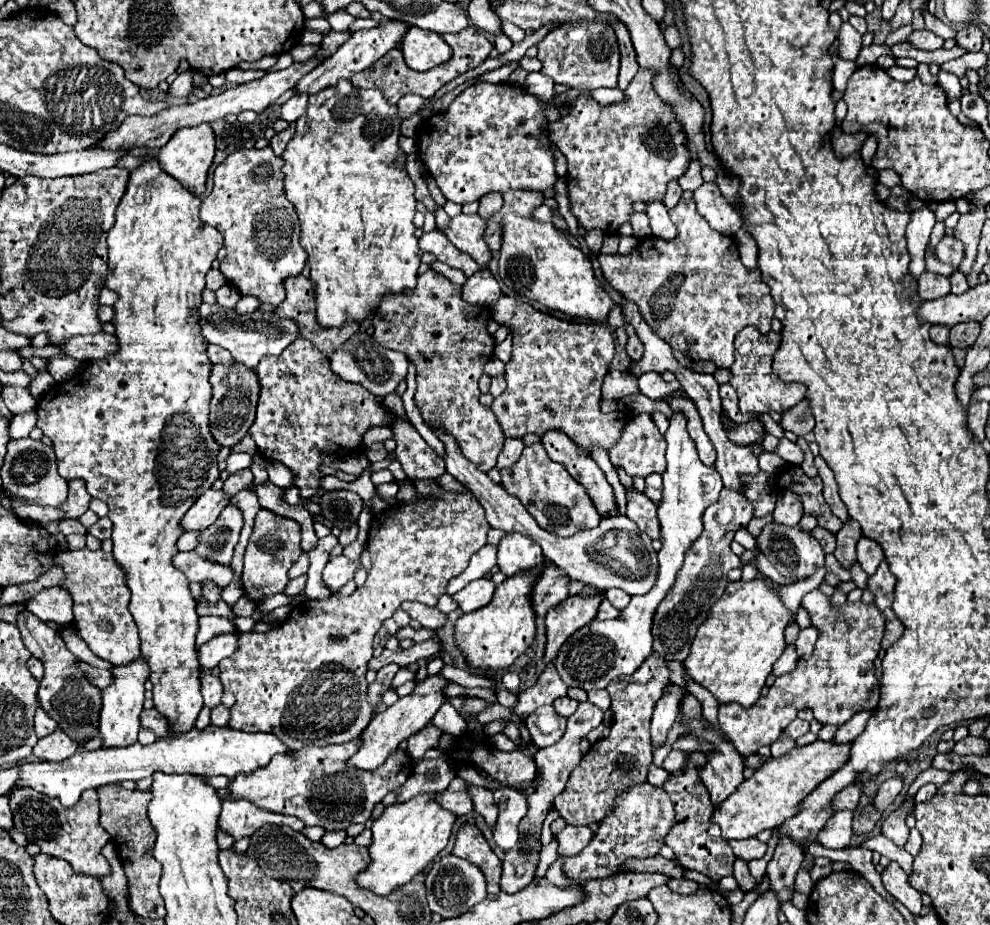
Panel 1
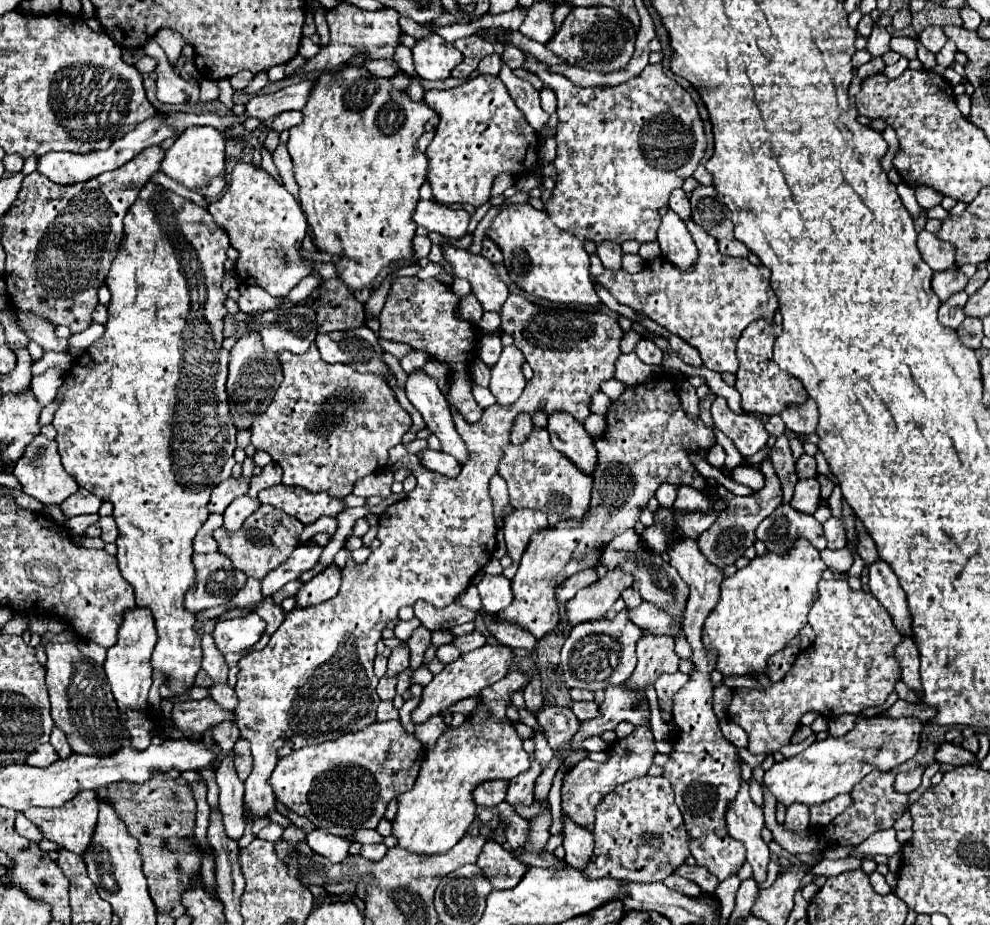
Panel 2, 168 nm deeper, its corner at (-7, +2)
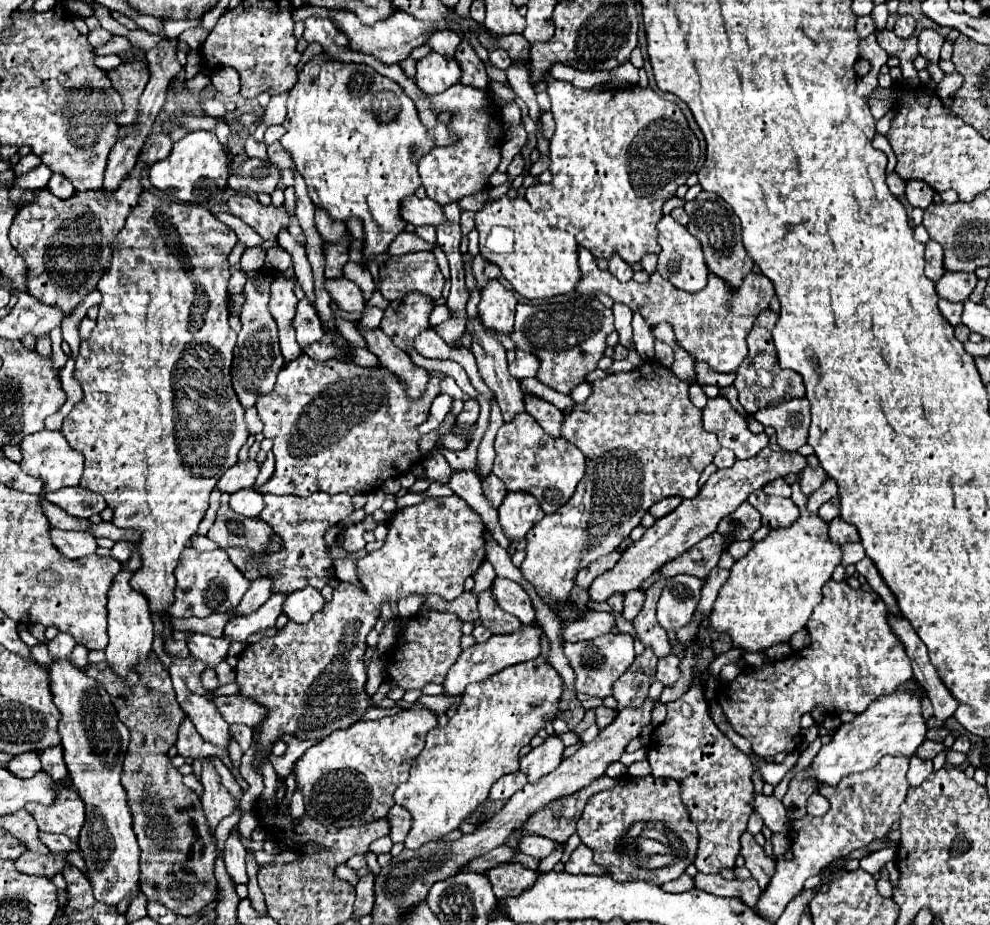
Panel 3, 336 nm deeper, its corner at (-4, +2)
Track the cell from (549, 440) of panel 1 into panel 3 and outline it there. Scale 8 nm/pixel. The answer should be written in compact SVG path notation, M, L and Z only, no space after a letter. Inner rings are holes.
M525 396L525 402L527 402L527 412L539 422L539 426L551 438L559 438L561 436L561 426L563 426L565 414L559 408L555 408L553 404L549 404L545 400L539 400L539 398Z

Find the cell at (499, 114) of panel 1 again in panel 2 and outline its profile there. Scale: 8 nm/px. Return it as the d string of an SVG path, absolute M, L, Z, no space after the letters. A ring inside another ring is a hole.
M474 76L460 86L446 90L426 90L424 104L436 110L440 116L440 124L436 128L436 136L426 148L428 156L428 174L426 182L432 186L432 198L440 204L472 204L474 208L486 204L490 200L490 188L498 174L510 172L514 176L526 172L526 160L530 154L538 154L538 134L526 122L522 110L510 98L506 86L498 76Z

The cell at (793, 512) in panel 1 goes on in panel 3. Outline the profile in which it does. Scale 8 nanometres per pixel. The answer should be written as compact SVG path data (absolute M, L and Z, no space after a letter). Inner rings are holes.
M807 466L803 472L801 472L801 492L805 496L811 496L823 482L825 482L825 470L821 466L817 468L811 468Z

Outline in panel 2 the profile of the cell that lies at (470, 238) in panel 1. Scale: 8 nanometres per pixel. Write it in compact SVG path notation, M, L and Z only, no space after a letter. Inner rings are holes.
M420 200L412 218L418 226L428 228L430 232L438 232L446 238L462 238L470 222L466 210L454 210L434 200Z

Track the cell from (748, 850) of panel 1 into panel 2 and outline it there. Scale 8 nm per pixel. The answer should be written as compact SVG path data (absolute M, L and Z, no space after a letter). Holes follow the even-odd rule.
M742 782L740 794L732 802L732 806L728 808L726 822L728 822L730 836L734 840L740 840L748 850L748 862L752 864L752 870L754 870L752 878L758 884L764 882L766 880L766 866L770 860L768 844L761 838L764 816L762 816L762 808L750 800L746 782Z

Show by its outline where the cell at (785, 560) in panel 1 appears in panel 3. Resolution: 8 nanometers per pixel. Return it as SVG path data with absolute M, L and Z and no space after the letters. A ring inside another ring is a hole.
M755 490L747 502L761 512L761 522L767 528L787 528L799 518L799 508L791 498L767 496L763 490Z

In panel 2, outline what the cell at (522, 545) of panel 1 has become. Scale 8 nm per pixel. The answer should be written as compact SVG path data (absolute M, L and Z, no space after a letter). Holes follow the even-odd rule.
M512 510L504 520L504 538L506 538L506 552L508 556L518 564L530 536L538 530L544 530L548 526L546 514L540 510Z

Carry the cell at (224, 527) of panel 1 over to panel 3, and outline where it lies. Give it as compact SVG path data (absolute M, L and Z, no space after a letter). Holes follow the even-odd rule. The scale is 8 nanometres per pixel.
M245 488L239 490L235 494L231 494L229 500L229 508L235 510L241 516L259 516L263 510L265 502L263 502L263 494L259 494L255 488Z

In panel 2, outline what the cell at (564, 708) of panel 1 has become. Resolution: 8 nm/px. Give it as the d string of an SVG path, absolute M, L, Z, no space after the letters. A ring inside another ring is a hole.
M574 702L572 712L576 714L576 718L580 722L584 722L584 720L590 720L590 718L598 716L598 704L596 702Z

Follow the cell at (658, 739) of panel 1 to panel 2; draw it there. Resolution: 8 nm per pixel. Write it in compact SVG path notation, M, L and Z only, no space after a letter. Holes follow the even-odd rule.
M674 672L674 674L662 674L658 678L658 682L654 682L654 688L658 692L658 700L660 700L660 706L670 712L672 710L672 696L690 680L688 674L682 674L682 672Z

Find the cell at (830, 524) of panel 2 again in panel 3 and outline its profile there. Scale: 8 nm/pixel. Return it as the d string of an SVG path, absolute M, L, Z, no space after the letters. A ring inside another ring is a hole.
M833 518L833 520L829 522L829 540L841 546L841 544L845 544L845 542L857 542L857 540L859 540L859 534L857 534L857 530L855 530L851 524L847 524L845 520Z

